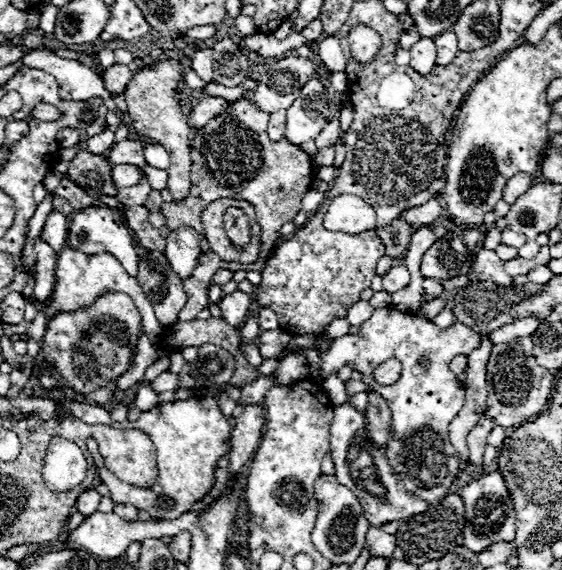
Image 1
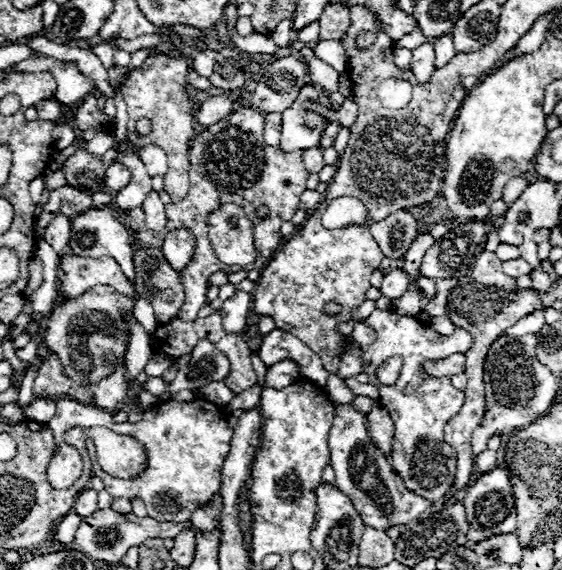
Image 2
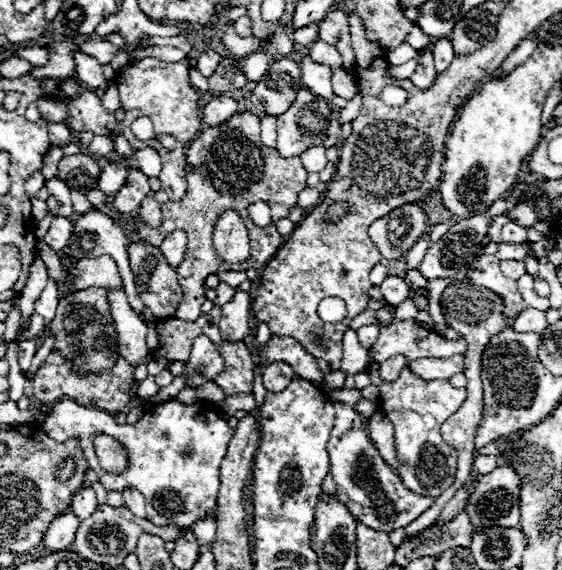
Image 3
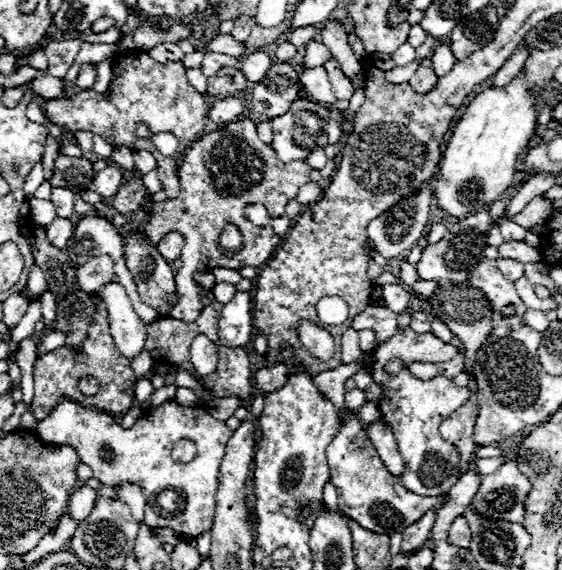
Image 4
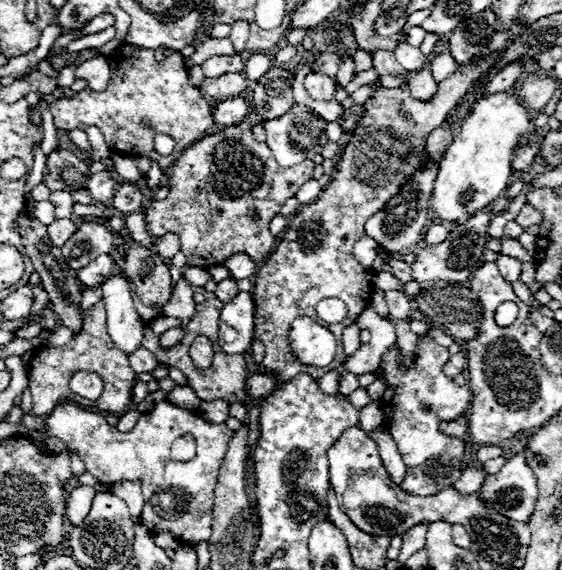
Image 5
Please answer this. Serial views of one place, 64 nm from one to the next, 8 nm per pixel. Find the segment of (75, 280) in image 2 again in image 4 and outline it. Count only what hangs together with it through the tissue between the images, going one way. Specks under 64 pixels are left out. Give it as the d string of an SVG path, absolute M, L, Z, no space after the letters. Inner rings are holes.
M106 254L88 260L84 266L78 268L76 280L84 292L100 290L104 284L114 280L114 260Z

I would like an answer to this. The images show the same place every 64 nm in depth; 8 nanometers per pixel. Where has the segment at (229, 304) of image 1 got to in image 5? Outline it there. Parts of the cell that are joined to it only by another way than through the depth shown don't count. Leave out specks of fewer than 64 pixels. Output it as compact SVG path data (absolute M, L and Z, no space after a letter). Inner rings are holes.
M238 292L238 296L224 304L220 314L220 332L216 344L226 354L246 354L254 342L254 300L250 292Z

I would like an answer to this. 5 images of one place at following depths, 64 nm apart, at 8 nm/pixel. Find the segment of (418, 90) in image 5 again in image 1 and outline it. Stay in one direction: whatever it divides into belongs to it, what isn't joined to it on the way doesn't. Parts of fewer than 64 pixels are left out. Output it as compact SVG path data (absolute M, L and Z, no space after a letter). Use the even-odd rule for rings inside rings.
M422 38L418 44L414 44L410 48L410 54L412 54L412 60L410 60L410 66L420 72L420 76L428 76L428 72L436 66L436 44L434 40L428 40L428 38Z

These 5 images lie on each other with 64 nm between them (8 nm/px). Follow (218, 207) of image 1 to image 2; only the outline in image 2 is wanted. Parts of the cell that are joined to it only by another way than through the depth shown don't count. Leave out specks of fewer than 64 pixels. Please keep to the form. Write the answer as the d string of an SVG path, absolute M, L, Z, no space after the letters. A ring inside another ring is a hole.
M226 204L210 214L208 236L214 246L216 256L227 265L245 265L256 258L252 221L244 216L244 210L236 204ZM231 218L237 222L236 228L230 225Z

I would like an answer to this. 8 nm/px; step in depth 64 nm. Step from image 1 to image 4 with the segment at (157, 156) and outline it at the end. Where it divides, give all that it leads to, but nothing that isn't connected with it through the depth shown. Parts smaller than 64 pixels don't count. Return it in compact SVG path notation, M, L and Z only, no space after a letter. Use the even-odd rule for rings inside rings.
M134 152L134 166L140 174L148 174L150 170L156 170L158 164L156 164L156 158L150 154L150 152Z

